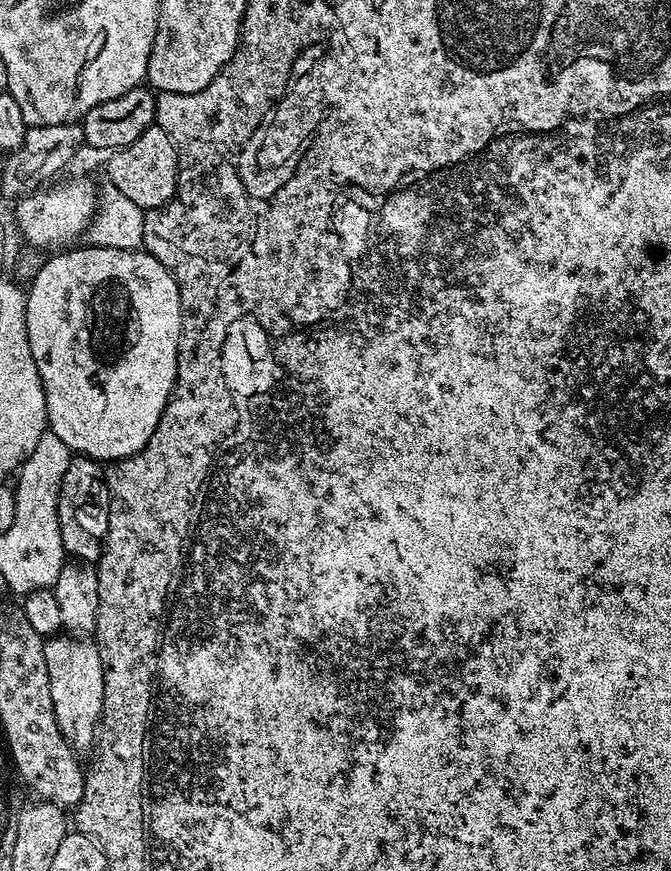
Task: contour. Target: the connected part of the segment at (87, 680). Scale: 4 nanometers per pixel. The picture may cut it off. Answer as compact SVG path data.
M57 634L45 639L44 657L46 658L46 674L50 678L50 698L54 702L54 714L58 718L58 726L69 744L77 753L84 752L96 740L96 727L99 729L104 715L104 667L100 651L95 643L76 634Z

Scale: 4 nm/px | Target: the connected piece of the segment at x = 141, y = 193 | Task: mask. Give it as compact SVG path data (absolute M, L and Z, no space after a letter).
M151 126L136 141L130 142L124 148L116 149L107 158L109 158L107 183L115 186L122 194L126 194L126 198L130 198L134 206L145 210L163 208L176 195L176 179L180 173L180 151L176 149L170 134L166 134L166 130Z

